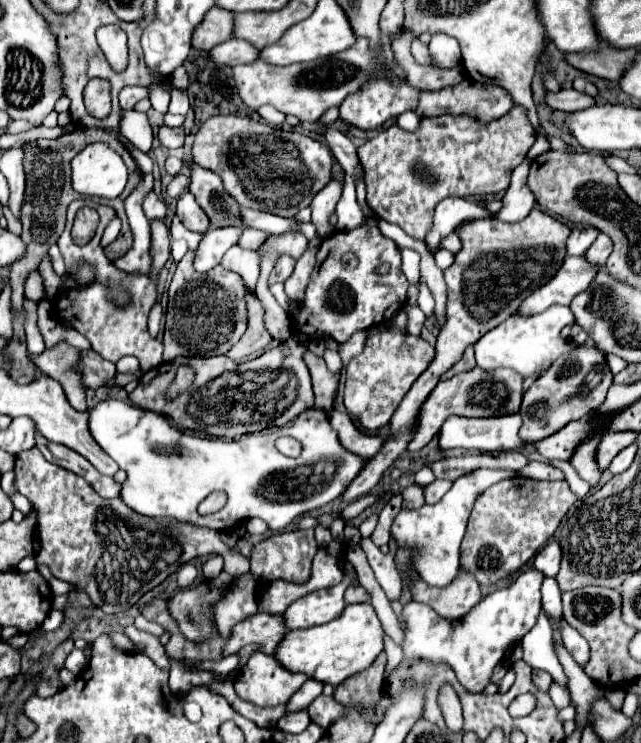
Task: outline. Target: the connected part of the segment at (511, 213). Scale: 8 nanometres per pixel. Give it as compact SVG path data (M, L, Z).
M524 160L514 172L512 172L512 184L508 188L508 192L502 198L502 210L496 214L496 218L504 220L504 222L518 222L522 218L528 216L528 212L534 208L534 194L528 188L528 170L530 170L530 162Z

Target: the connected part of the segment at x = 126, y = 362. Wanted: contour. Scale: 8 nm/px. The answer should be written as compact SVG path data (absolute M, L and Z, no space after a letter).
M128 356L128 358L122 358L116 362L116 370L120 374L130 374L134 378L140 378L142 374L142 368L140 368L140 362L134 358L134 356Z

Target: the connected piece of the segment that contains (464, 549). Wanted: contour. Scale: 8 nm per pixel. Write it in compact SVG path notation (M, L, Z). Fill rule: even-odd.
M518 476L502 480L488 488L470 514L468 528L460 546L460 568L470 572L480 586L496 584L508 574L520 570L552 538L562 518L568 514L576 496L566 480L538 482L526 488L528 480ZM514 554L514 556L512 556Z

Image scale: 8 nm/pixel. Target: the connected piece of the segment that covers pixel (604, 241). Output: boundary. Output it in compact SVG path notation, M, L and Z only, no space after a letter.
M600 232L598 238L594 240L592 248L586 252L586 260L590 260L592 264L606 264L612 248L614 248L614 242L610 240L610 236Z

